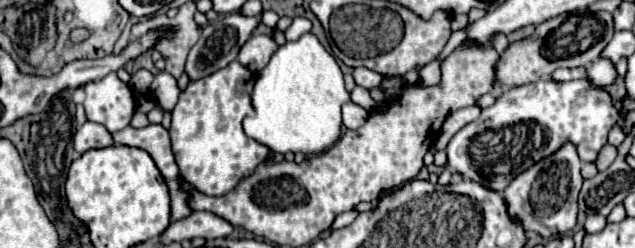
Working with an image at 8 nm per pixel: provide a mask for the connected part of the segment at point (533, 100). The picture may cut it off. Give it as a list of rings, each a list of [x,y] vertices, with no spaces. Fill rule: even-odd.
[[[541,79],[501,93],[477,121],[457,131],[447,145],[447,165],[471,181],[503,191],[511,179],[541,157],[555,153],[565,141],[577,145],[581,161],[595,161],[617,119],[619,111],[613,107],[609,93],[589,85],[587,79],[569,83]]]

